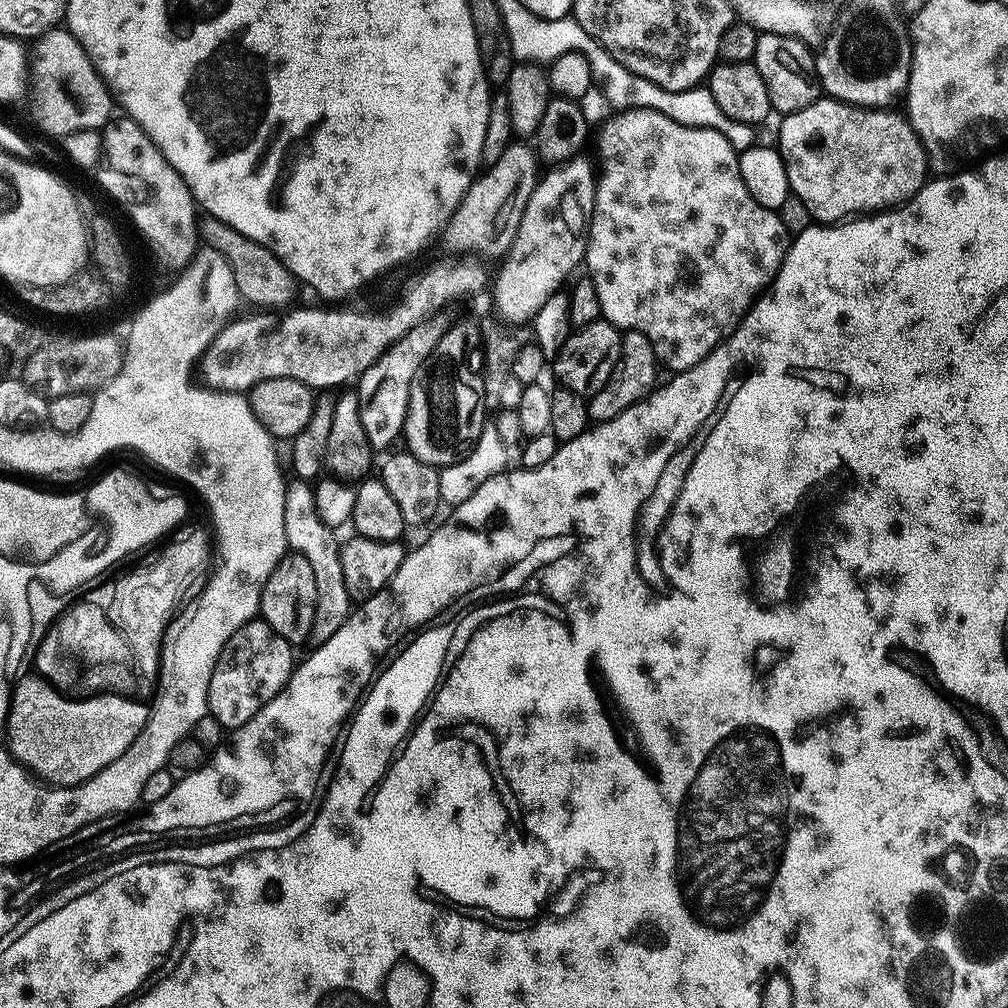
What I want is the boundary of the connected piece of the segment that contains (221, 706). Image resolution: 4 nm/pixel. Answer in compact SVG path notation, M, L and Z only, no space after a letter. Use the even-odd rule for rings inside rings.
M263 619L251 620L239 628L234 638L230 638L230 642L226 642L220 651L214 666L208 691L208 715L213 716L224 730L235 730L250 722L250 718L254 718L254 714L258 714L258 710L262 710L270 698L278 695L292 677L292 652L293 645L277 635Z

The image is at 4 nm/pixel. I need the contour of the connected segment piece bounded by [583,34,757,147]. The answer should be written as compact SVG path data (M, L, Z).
M590 34L584 35L583 55L590 62L593 81L599 87L600 84L604 87L604 96L610 103L615 105L615 109L653 108L656 112L666 114L666 118L670 118L679 124L685 124L691 128L713 128L714 130L718 130L731 144L747 144L748 147L753 147L757 143L757 129L751 124L734 122L730 118L726 118L726 114L722 114L722 110L718 110L718 106L714 102L714 98L710 94L708 87L697 86L687 88L681 92L666 90L663 84L655 84L638 74L634 74L630 70L626 70L626 66L619 64L601 46L598 40L590 38Z

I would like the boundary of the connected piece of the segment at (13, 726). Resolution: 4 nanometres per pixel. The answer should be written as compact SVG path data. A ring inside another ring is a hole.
M17 679L11 693L7 712L7 751L17 764L24 765L29 773L52 786L71 786L89 780L98 770L108 768L138 738L142 726L146 726L150 708L136 708L136 704L124 704L124 700L92 700L92 704L64 704L56 700L43 684Z

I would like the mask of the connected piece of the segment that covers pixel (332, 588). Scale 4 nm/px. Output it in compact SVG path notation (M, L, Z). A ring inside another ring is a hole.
M297 478L287 485L284 494L284 529L286 538L296 536L296 544L300 544L300 548L308 548L306 556L312 556L310 566L316 564L314 578L320 576L320 590L316 599L316 613L311 634L311 639L319 642L330 638L330 634L334 634L334 630L338 630L338 626L344 624L344 620L354 607L354 602L348 596L346 582L342 578L342 568L336 568L336 560L332 560L332 564L328 564L328 560L320 560L320 556L324 556L324 548L328 548L328 544L320 544L320 540L324 540L324 529L327 527L320 528L316 520L312 520L312 524L304 520L304 516L308 516L308 508L316 508L316 504L308 504L308 493L311 490L312 488L305 481Z

